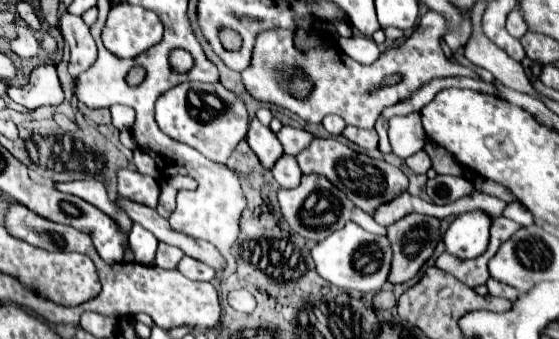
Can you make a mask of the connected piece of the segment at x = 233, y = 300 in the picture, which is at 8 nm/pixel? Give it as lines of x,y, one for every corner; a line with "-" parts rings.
245,290
232,291
228,295
228,303
235,310
249,313
255,309
257,302
254,296

